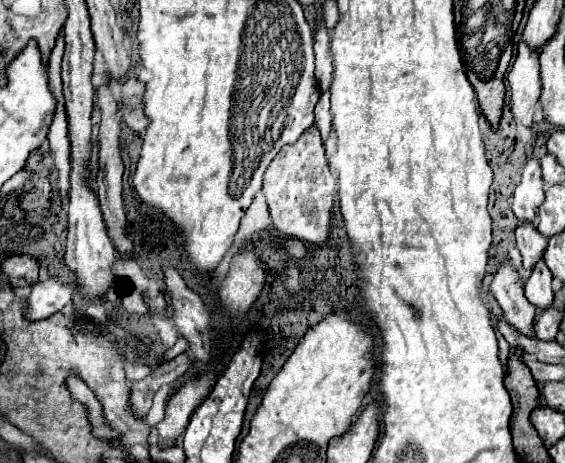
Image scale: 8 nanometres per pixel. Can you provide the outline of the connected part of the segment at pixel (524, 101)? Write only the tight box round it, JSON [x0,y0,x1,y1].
[508,40,540,126]

